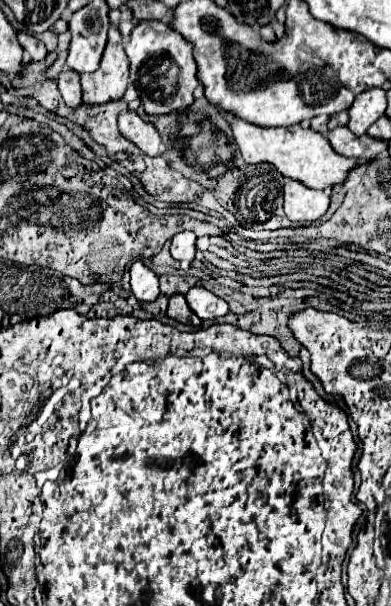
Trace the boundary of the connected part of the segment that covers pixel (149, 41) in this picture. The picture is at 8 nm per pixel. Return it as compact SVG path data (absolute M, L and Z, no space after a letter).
M141 21L131 31L125 53L131 61L131 83L135 85L147 115L167 115L193 105L193 91L199 85L193 47L169 25Z

